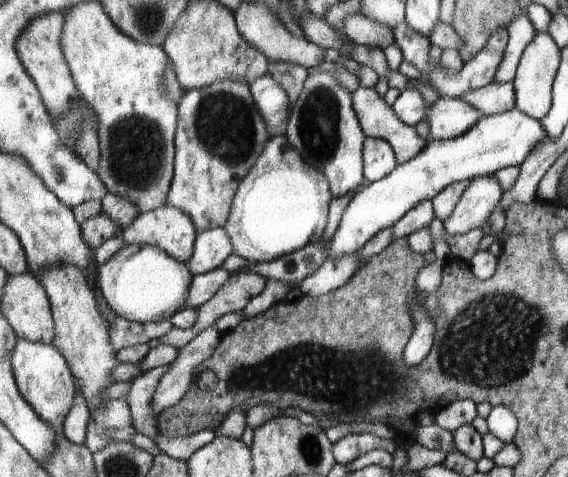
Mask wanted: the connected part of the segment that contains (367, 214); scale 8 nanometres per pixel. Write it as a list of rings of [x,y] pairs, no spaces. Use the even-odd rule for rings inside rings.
[[[516,107],[499,114],[483,116],[467,133],[451,140],[433,140],[413,159],[399,164],[389,175],[376,182],[368,182],[349,201],[339,223],[339,229],[331,238],[329,256],[333,259],[357,253],[369,240],[395,225],[411,207],[433,199],[447,185],[459,181],[480,178],[509,166],[520,167],[525,157],[547,141],[552,141],[539,120],[527,117]]]

